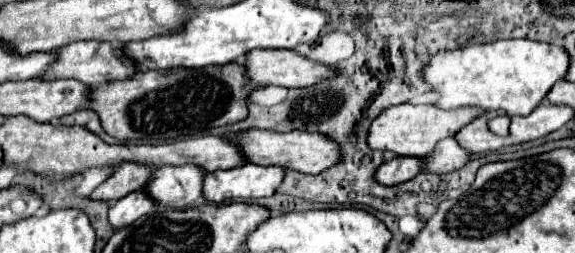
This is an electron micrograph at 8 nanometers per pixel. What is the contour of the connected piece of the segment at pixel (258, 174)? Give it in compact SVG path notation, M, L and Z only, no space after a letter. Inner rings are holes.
M253 163L227 171L213 171L203 179L203 197L207 203L271 197L283 181L283 175L281 167L261 167Z

